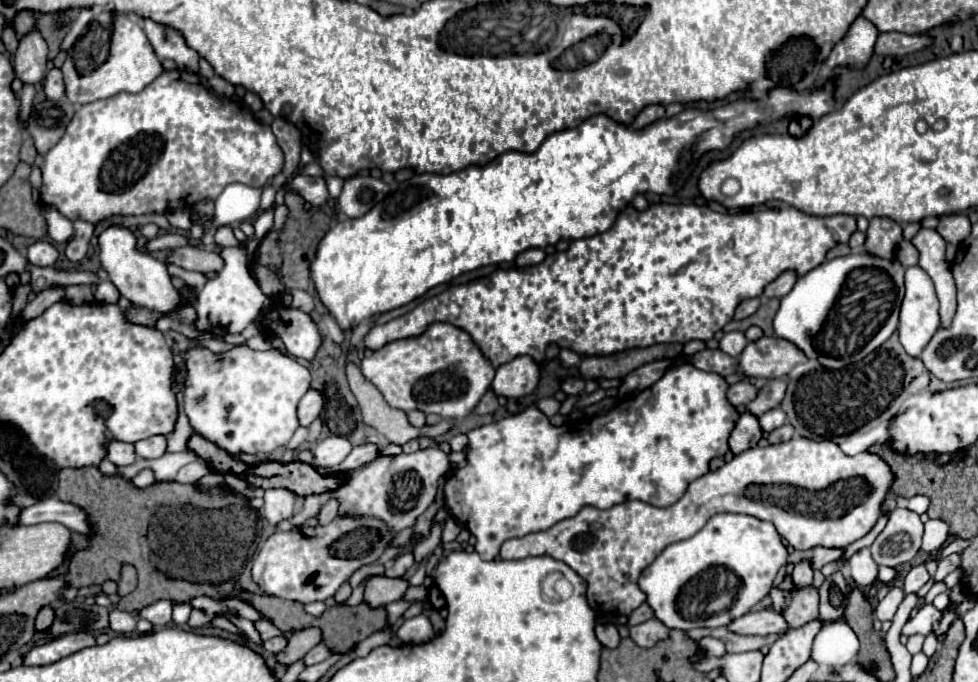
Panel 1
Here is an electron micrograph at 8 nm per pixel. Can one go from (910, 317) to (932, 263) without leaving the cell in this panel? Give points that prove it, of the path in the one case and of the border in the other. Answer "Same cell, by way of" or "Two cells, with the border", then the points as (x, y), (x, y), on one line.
Two cells, with the border (918, 265), (929, 274), (933, 281), (940, 305), (941, 326)

